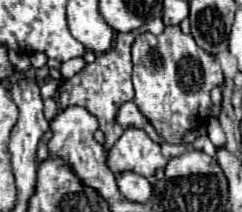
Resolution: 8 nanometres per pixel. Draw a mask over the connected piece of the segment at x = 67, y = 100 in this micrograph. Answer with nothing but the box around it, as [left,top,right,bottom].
[58,18,164,152]

